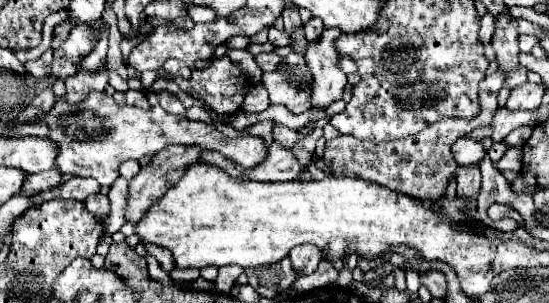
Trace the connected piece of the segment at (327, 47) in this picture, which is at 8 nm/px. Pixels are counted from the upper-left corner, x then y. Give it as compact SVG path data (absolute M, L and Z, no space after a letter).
M323 32L319 44L307 48L305 60L311 72L311 108L325 110L329 104L341 98L347 76L337 68L339 52L335 50L335 40L341 32Z

